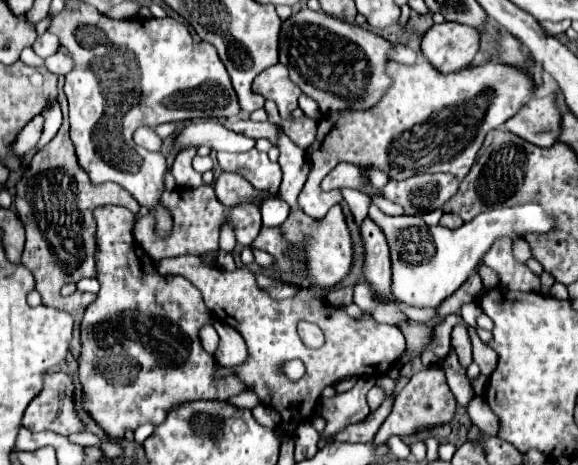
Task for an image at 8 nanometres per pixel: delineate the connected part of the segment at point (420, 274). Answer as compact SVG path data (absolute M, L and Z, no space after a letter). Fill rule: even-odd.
M370 201L368 215L384 229L390 243L394 297L416 307L438 307L470 277L470 273L498 239L524 239L528 233L548 233L554 229L554 215L538 203L480 213L458 229L446 229L440 225L430 227L420 217L410 215L390 217L382 213L374 201Z

